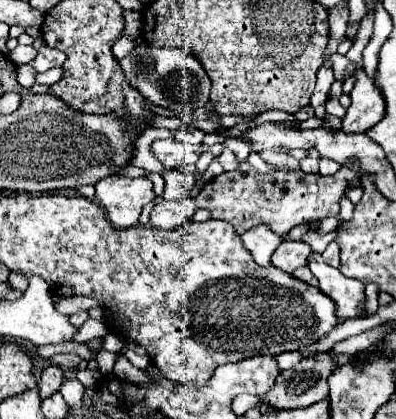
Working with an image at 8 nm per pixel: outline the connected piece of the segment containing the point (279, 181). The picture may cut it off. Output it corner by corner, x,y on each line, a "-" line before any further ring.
249,154
249,158
233,172
223,172
209,180
195,202
199,208
207,208
211,218
233,224
237,234
243,234
257,224
265,224
275,234
285,236
297,224
339,214
339,200
345,192
345,184
353,178
357,178
353,166
343,166
335,176
321,176
305,174
303,170
275,170
271,164
261,160
259,154

